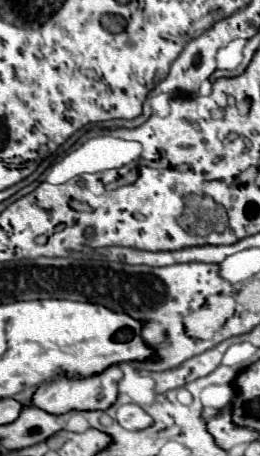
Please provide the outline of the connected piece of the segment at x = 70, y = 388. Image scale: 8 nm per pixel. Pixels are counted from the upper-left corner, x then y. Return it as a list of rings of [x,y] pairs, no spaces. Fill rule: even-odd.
[[[116,365],[108,367],[106,371],[102,371],[98,375],[86,377],[86,379],[70,379],[70,377],[60,375],[52,383],[40,385],[30,399],[30,405],[38,407],[46,413],[54,413],[54,415],[62,415],[62,413],[68,413],[74,409],[76,411],[104,411],[110,405],[114,405],[114,401],[118,397],[118,381],[120,379],[122,379],[122,371]]]

